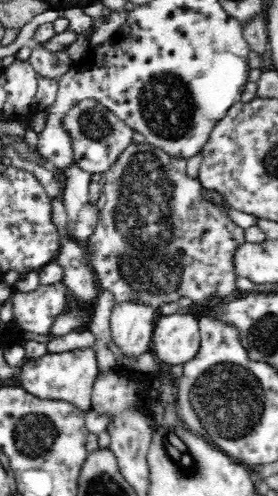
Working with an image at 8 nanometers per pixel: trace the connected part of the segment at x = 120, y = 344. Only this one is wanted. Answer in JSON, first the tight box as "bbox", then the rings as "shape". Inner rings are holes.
{"bbox":[110,302,158,357],"shape":[[[130,302],[117,305],[110,314],[111,339],[124,357],[140,357],[151,352],[158,310]]]}

